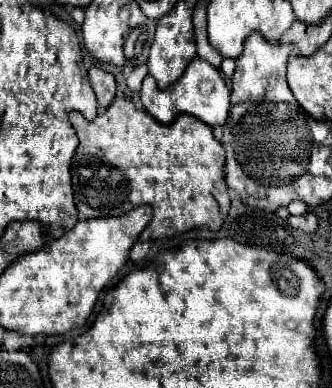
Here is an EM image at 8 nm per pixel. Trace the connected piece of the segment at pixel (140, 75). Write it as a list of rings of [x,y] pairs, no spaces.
[[[140,65],[140,67],[136,67],[136,69],[130,73],[128,81],[126,81],[128,89],[130,89],[132,93],[140,91],[140,85],[142,85],[142,81],[144,81],[144,77],[146,77],[146,75],[148,75],[148,67],[146,67],[146,65]]]

